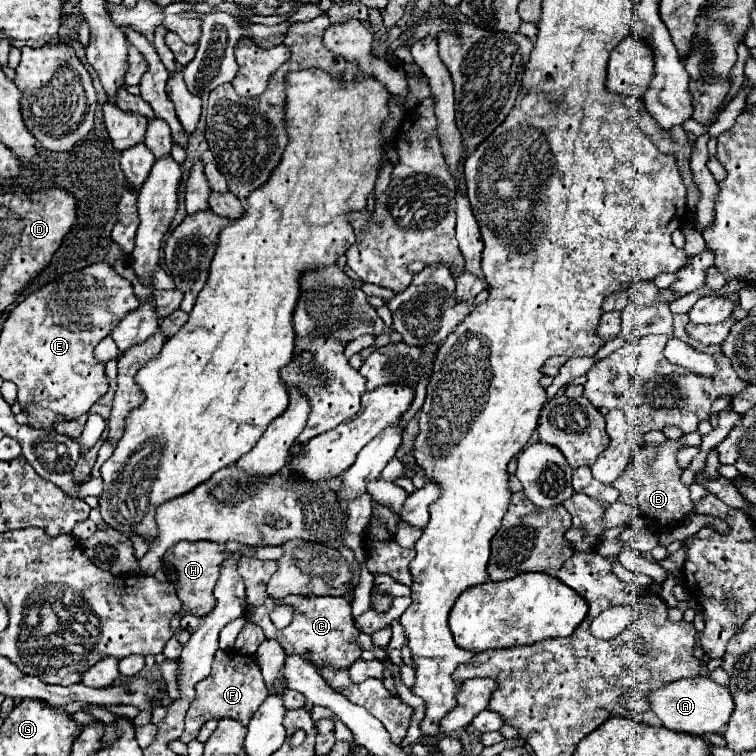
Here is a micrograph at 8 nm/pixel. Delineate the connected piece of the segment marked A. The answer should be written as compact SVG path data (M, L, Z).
M692 677L692 679L674 681L668 687L650 693L648 701L664 727L680 733L692 733L692 735L722 733L734 711L730 691L718 685L716 681L712 681L710 677Z

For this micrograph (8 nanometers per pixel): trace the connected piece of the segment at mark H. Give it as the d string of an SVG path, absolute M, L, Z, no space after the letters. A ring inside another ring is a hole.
M180 541L176 547L172 547L166 555L164 555L164 567L168 569L168 577L172 579L176 593L182 601L182 611L180 615L206 615L212 607L214 607L214 583L218 579L218 569L220 563L228 557L228 551L224 549L224 545L218 543L208 543L208 541L200 541L200 543L186 543Z

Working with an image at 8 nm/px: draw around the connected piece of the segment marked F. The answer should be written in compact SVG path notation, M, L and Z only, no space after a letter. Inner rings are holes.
M218 649L214 663L212 663L212 673L196 685L196 697L190 703L190 709L186 713L186 727L184 727L180 741L190 743L192 739L196 739L200 727L208 719L232 717L232 719L240 719L242 725L248 725L250 717L254 715L254 711L260 707L260 703L266 697L268 697L268 689L262 679L258 663L248 655L238 655L236 651Z

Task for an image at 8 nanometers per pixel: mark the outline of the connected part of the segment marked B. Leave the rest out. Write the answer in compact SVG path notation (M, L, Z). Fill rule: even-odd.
M668 439L664 443L642 443L630 457L628 467L622 475L612 483L614 489L620 491L618 501L634 505L638 515L658 529L678 527L686 521L686 517L694 515L694 501L688 495L688 487L682 483L682 467L678 465L676 453L682 449L682 443L676 439Z

